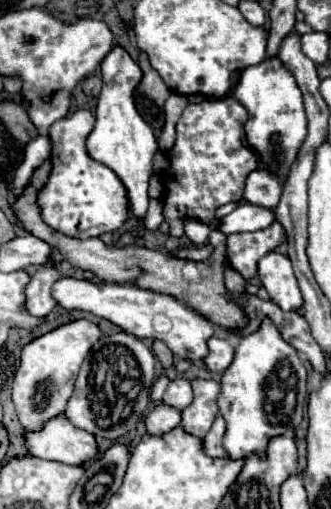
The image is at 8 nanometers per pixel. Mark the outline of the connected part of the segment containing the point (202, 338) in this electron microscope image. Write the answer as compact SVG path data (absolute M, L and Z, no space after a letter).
M63 277L53 285L53 297L55 301L65 309L81 309L89 311L97 317L109 319L111 323L119 325L125 333L131 333L135 337L149 337L149 339L161 339L167 343L167 347L189 361L205 359L209 353L207 341L215 335L215 327L205 321L195 311L189 311L181 301L175 301L169 295L157 295L153 291L141 291L133 285L117 285L117 283L95 283L85 279L71 279Z

